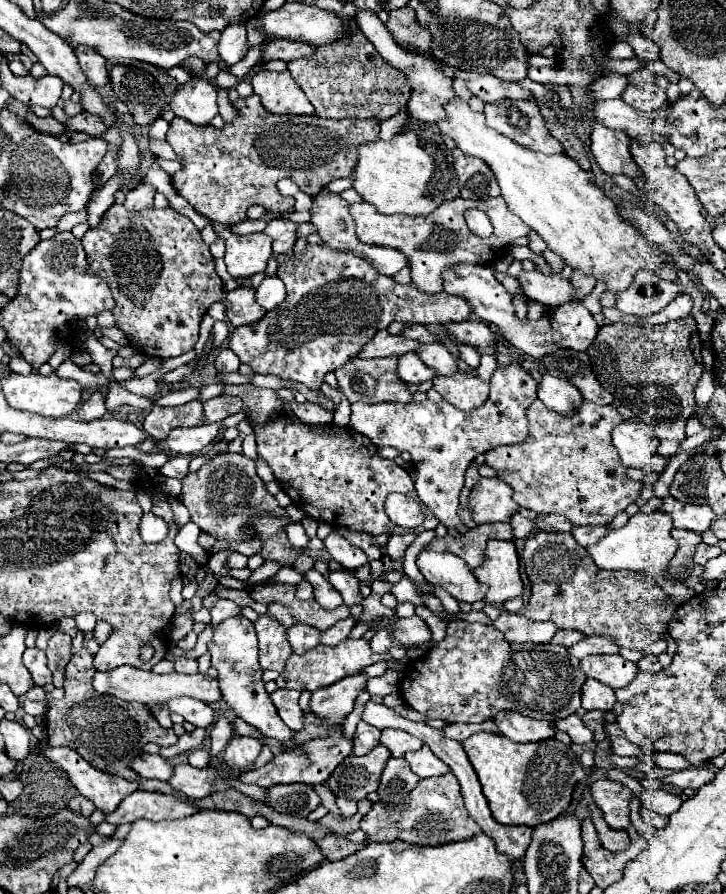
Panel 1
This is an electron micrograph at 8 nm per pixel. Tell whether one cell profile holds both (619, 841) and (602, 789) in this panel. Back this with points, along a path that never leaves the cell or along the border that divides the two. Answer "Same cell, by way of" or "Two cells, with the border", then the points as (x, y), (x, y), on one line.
Two cells, with the border (598, 807), (600, 808), (600, 811), (603, 813), (603, 818), (605, 819), (605, 822), (607, 822), (607, 824), (612, 829), (626, 830)

